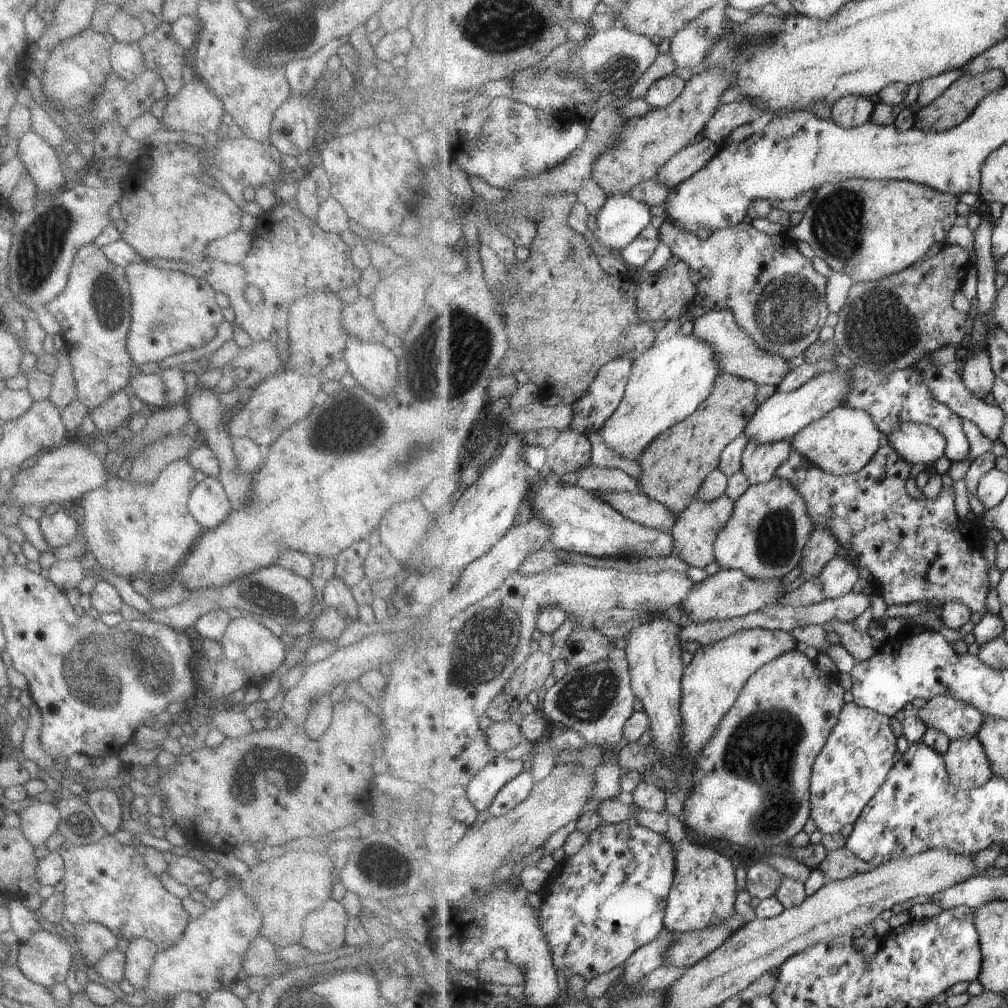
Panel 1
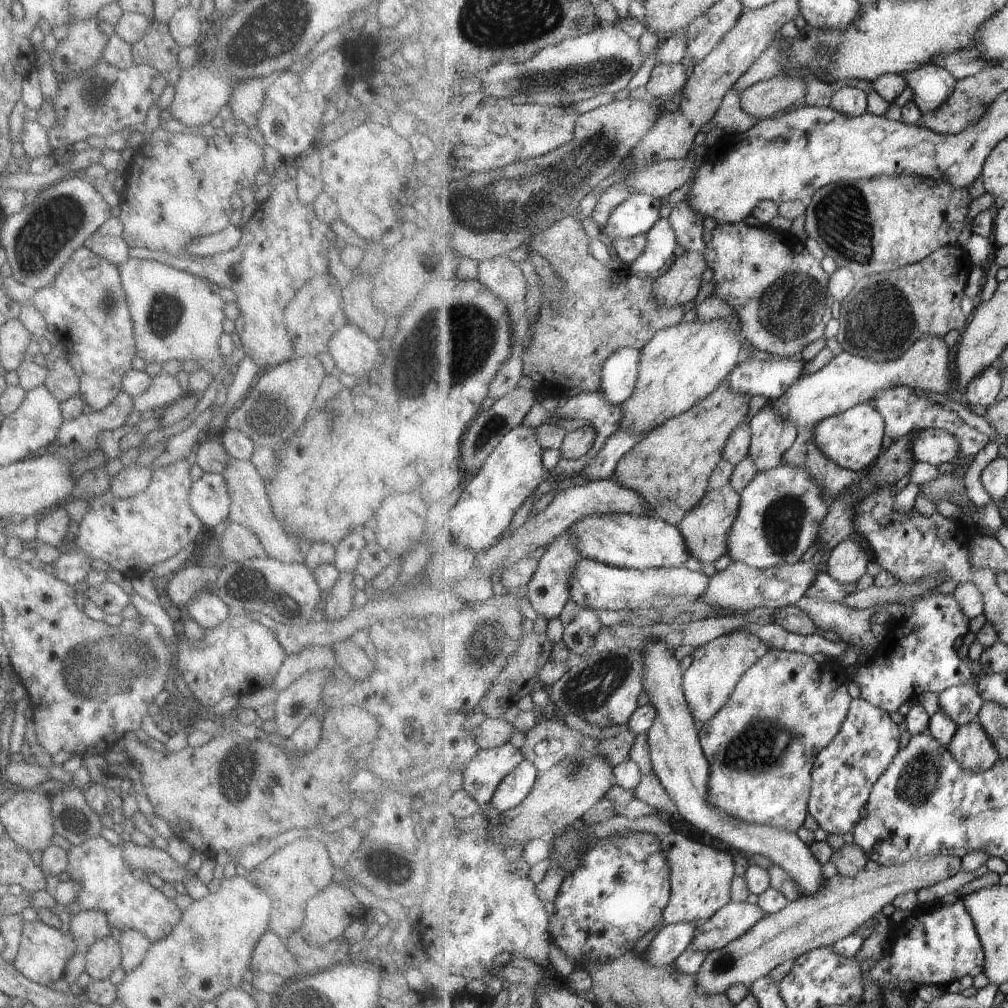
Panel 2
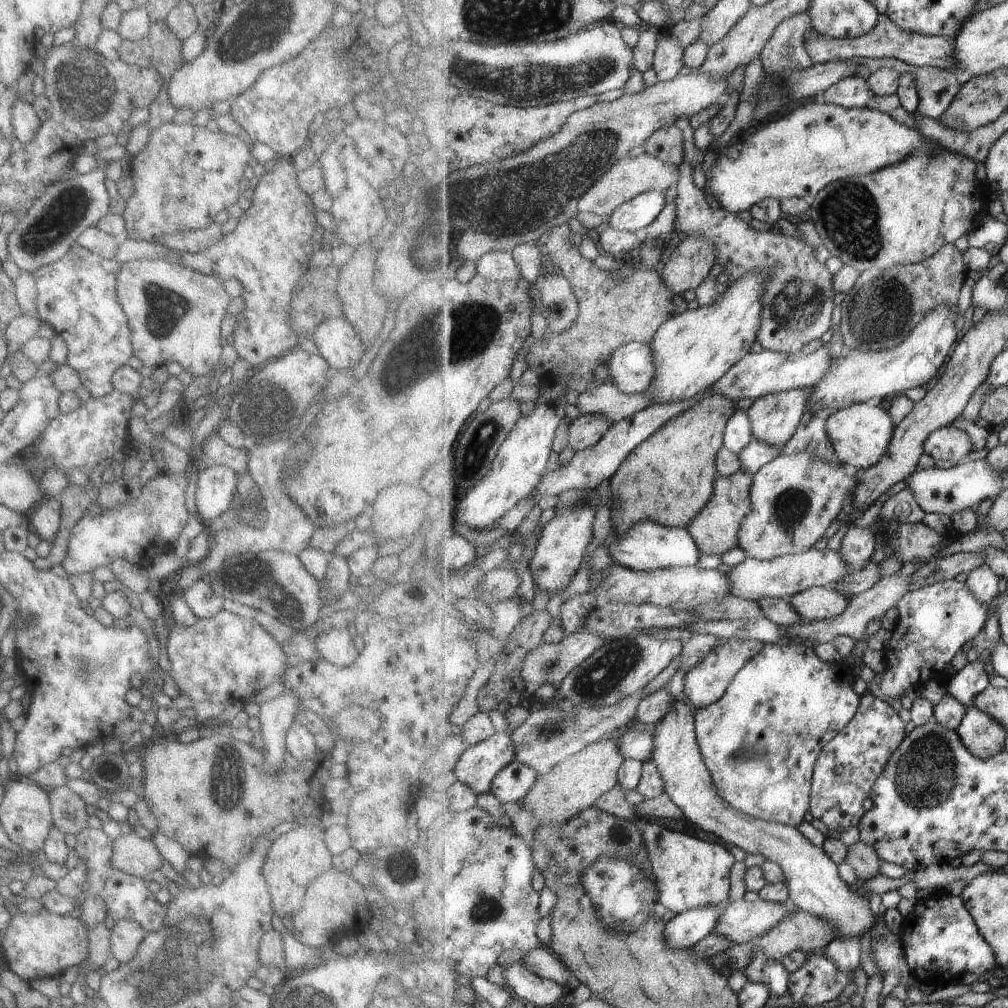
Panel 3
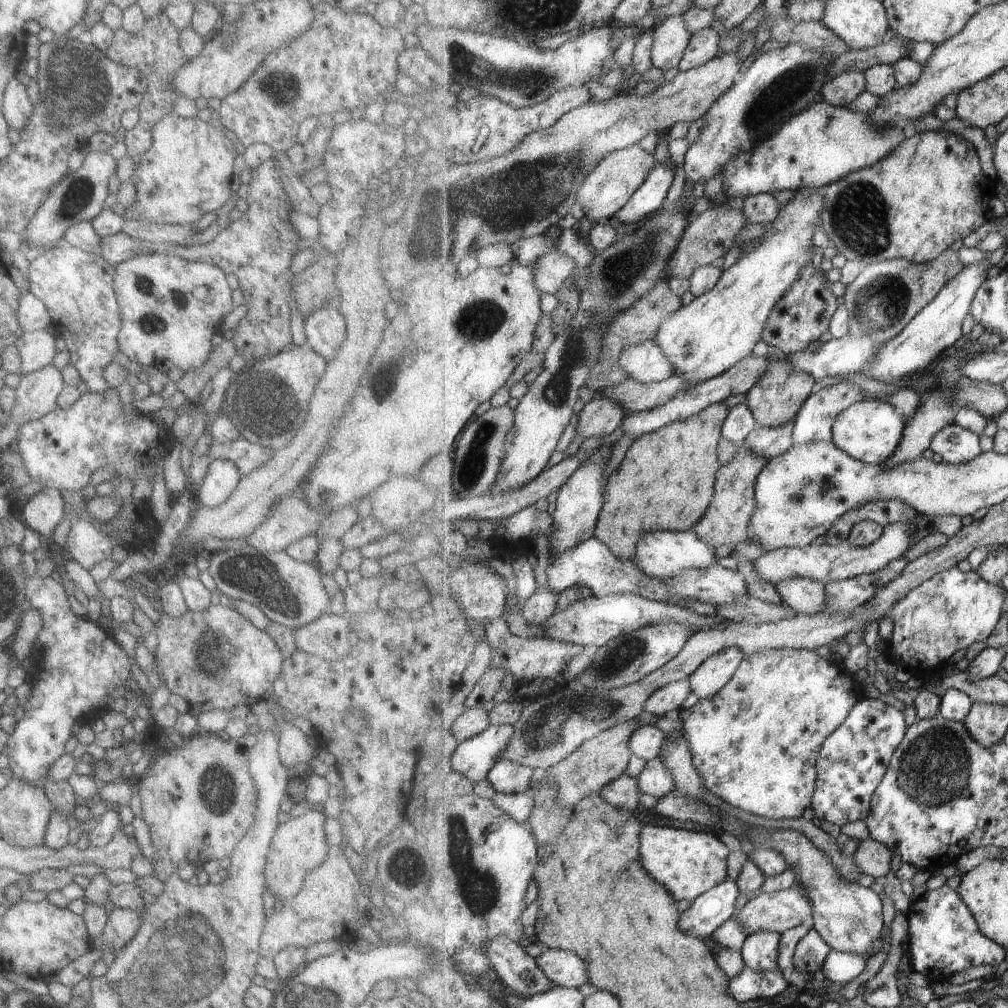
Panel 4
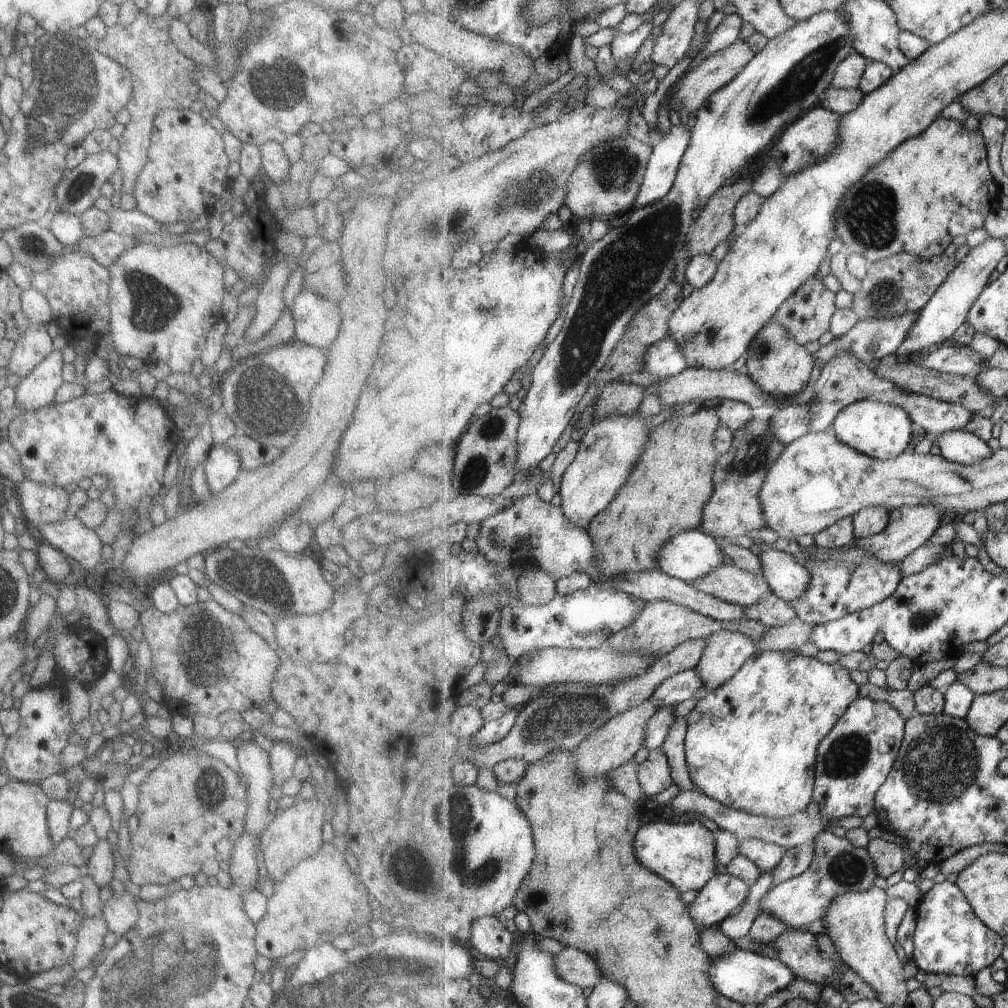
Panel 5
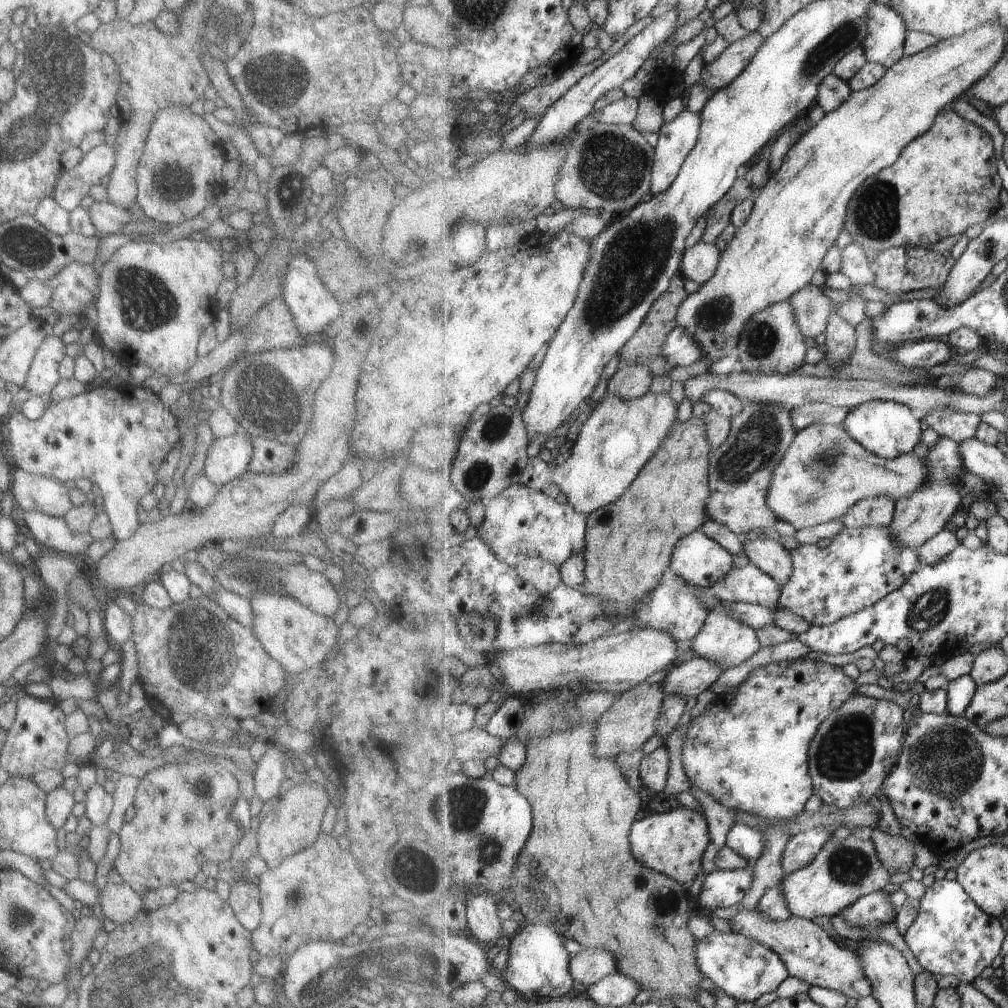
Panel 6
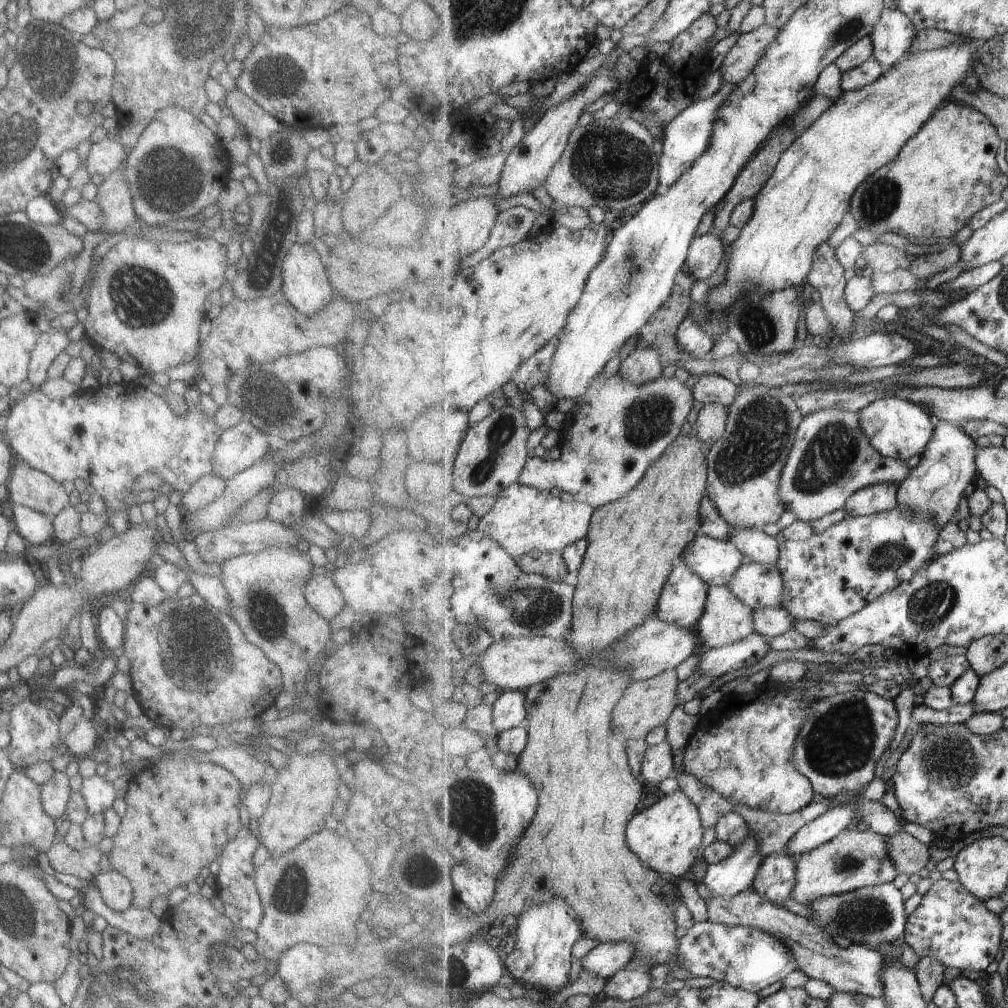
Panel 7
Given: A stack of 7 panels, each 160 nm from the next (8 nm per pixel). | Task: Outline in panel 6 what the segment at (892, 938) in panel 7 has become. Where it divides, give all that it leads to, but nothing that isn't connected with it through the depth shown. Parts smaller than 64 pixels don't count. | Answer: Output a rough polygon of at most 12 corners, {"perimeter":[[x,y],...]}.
{"perimeter":[[882,890],[845,909],[841,918],[861,928],[894,923],[898,911]]}

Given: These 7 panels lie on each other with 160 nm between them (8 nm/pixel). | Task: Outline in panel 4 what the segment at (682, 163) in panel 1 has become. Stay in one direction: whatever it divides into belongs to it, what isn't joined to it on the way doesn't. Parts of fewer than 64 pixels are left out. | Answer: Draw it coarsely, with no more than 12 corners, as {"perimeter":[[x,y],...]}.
{"perimeter":[[639,145],[605,157],[572,216],[615,222],[658,165]]}

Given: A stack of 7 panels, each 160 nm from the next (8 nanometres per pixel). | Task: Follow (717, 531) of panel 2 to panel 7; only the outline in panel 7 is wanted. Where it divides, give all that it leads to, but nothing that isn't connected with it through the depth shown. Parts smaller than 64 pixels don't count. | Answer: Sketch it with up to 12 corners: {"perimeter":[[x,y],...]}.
{"perimeter":[[744,387],[708,451],[708,494],[735,529],[785,514],[804,421],[780,387]]}

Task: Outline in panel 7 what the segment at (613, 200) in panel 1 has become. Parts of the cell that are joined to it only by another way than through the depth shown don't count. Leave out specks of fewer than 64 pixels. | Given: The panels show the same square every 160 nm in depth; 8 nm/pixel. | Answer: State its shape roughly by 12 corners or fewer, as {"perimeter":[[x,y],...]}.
{"perimeter":[[735,85],[697,99],[664,129],[660,185],[673,186],[712,143]]}

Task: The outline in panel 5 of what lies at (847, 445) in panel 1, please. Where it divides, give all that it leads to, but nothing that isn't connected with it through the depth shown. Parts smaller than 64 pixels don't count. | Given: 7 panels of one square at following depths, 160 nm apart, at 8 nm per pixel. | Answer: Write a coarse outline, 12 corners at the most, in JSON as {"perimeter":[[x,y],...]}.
{"perimeter":[[857,401],[831,430],[876,459],[912,447],[918,432],[901,407]]}

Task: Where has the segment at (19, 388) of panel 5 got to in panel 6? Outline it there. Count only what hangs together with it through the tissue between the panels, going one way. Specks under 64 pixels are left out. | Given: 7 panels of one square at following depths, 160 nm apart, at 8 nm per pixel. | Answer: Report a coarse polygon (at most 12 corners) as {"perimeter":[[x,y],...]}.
{"perimeter":[[43,339],[22,386],[31,396],[49,394],[59,382],[64,344]]}

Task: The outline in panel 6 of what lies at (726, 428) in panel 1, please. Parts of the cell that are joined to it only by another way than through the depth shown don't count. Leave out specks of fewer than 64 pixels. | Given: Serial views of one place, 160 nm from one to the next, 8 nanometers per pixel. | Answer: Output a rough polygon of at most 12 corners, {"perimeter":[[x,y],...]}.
{"perimeter":[[678,419],[588,516],[577,590],[628,616],[707,520],[708,426]]}

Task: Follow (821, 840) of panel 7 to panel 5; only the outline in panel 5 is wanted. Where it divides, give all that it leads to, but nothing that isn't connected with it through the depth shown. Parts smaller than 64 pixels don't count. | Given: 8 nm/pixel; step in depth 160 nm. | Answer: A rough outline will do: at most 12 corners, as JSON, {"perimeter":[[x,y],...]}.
{"perimeter":[[814,843],[789,849],[772,870],[775,884],[803,874],[813,862]]}

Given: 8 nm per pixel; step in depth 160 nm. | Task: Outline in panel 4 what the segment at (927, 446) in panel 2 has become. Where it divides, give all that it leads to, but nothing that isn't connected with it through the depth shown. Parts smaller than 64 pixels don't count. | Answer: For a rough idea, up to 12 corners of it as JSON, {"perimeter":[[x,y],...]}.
{"perimeter":[[946,426],[930,450],[946,463],[968,463],[982,452],[976,431]]}

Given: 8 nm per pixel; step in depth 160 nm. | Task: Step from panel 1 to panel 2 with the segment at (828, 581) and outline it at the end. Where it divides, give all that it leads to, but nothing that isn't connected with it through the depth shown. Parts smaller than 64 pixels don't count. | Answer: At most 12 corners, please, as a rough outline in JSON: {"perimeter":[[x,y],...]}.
{"perimeter":[[856,535],[832,550],[827,572],[851,585],[874,558]]}

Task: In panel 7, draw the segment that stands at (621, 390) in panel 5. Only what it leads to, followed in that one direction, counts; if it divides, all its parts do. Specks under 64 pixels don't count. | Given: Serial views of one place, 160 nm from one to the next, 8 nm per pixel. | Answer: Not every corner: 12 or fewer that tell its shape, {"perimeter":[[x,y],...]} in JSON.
{"perimeter":[[637,346],[617,371],[641,386],[663,374],[657,349]]}

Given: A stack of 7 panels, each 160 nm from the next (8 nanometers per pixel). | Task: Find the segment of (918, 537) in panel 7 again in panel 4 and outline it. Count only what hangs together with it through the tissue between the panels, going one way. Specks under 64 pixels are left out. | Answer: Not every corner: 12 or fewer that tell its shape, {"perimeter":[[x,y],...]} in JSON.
{"perimeter":[[875,573],[826,583],[827,608],[848,613],[868,603]]}

